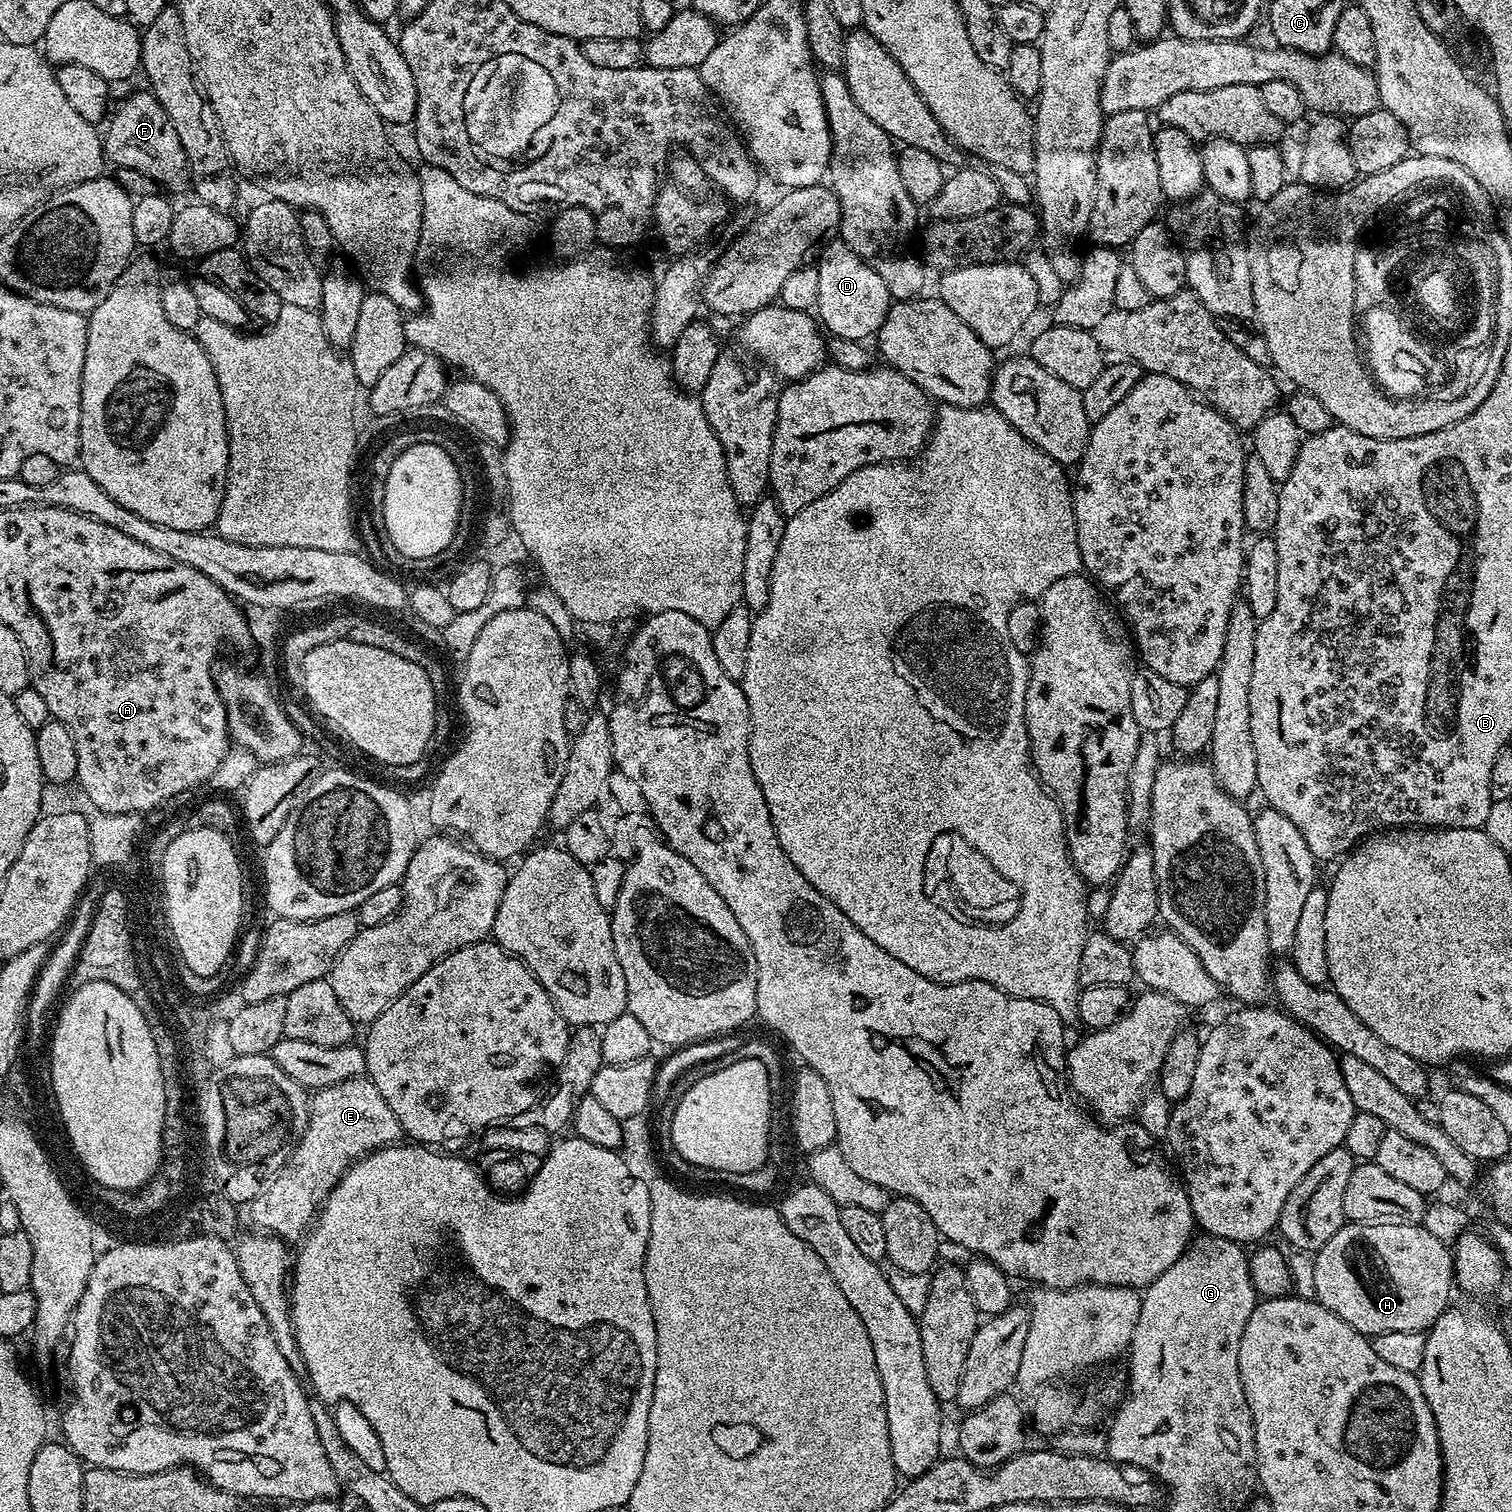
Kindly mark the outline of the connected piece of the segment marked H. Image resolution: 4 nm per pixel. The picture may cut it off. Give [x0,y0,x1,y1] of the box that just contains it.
[1314,1222,1454,1338]

